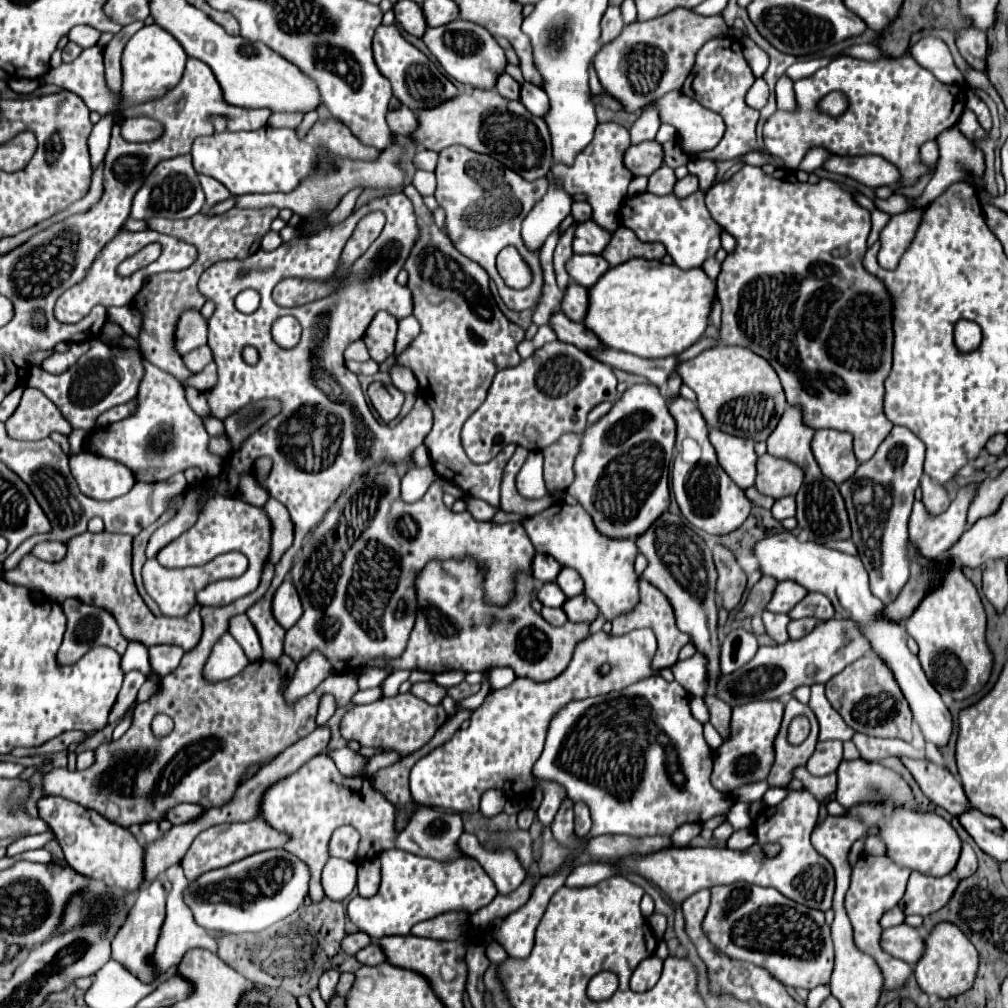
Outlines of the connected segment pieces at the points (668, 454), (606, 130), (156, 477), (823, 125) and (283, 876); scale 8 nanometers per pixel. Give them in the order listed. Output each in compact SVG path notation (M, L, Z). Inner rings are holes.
M650 383L628 387L602 419L586 427L582 433L580 451L574 461L574 481L566 491L590 513L598 533L608 539L636 539L646 533L652 523L668 509L668 469L674 453L674 439L676 423L668 411L666 399L662 397L660 389Z
M600 123L596 127L592 143L586 147L580 157L576 157L572 167L566 165L552 165L552 173L560 173L564 177L564 189L568 189L570 195L584 193L588 195L588 203L592 205L592 219L606 231L614 233L620 227L618 221L618 209L620 201L626 197L628 183L632 181L632 175L628 169L624 169L624 151L630 147L630 133L616 123Z
M144 361L144 367L146 375L138 391L138 411L124 421L94 429L86 437L84 449L88 453L120 461L122 465L132 469L136 481L144 483L166 481L174 473L188 467L198 467L208 479L216 477L222 471L224 461L210 453L210 435L206 433L202 419L190 409L184 385L176 377L148 361Z
M902 55L896 59L854 59L854 57L838 57L828 67L816 71L812 77L800 79L794 83L794 95L796 95L796 109L794 111L776 111L770 115L770 119L764 125L764 145L772 155L778 155L784 159L788 169L796 169L802 161L802 157L812 147L824 147L832 155L852 155L852 153L874 153L890 161L900 169L900 185L906 183L918 183L918 179L926 173L930 173L932 167L922 165L920 161L920 147L922 143L936 139L944 129L950 129L958 123L962 111L965 109L964 90L960 85L944 85L940 83L928 69L920 67L912 55ZM832 91L842 91L850 107L844 115L832 117L818 109L818 103L824 95Z
M284 849L260 851L232 865L202 873L184 889L184 903L200 927L222 933L258 933L292 915L308 895L308 867Z

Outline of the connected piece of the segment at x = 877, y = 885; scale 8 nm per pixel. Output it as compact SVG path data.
M862 855L858 859L858 863L854 865L854 873L852 873L852 883L850 889L846 893L846 913L852 921L854 927L854 941L858 945L858 949L862 949L864 953L872 955L874 961L880 965L882 973L884 973L884 989L898 989L906 983L908 975L912 973L912 967L896 957L892 957L890 953L886 953L880 947L880 935L882 935L882 927L880 927L880 917L898 905L898 901L904 897L906 891L906 881L910 877L910 869L900 867L898 863L894 863L888 857L874 857L874 855Z

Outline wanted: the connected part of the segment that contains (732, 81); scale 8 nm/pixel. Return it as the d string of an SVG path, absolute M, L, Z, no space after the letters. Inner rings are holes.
M724 37L724 39L708 41L700 49L700 53L696 55L694 69L684 83L684 93L690 93L700 105L722 115L722 119L726 123L726 133L712 151L700 153L698 157L706 157L712 161L728 161L728 159L736 159L736 157L742 157L742 155L758 149L756 121L758 121L760 113L756 109L750 109L744 103L744 95L752 87L752 83L754 83L754 75L742 55L742 45L738 39Z

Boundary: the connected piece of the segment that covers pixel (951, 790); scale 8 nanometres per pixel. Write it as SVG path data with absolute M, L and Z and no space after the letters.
M900 757L900 761L906 765L906 769L912 773L922 793L932 803L940 805L950 815L960 815L962 811L970 809L970 803L966 799L960 779L954 777L946 767L936 765L928 759Z

